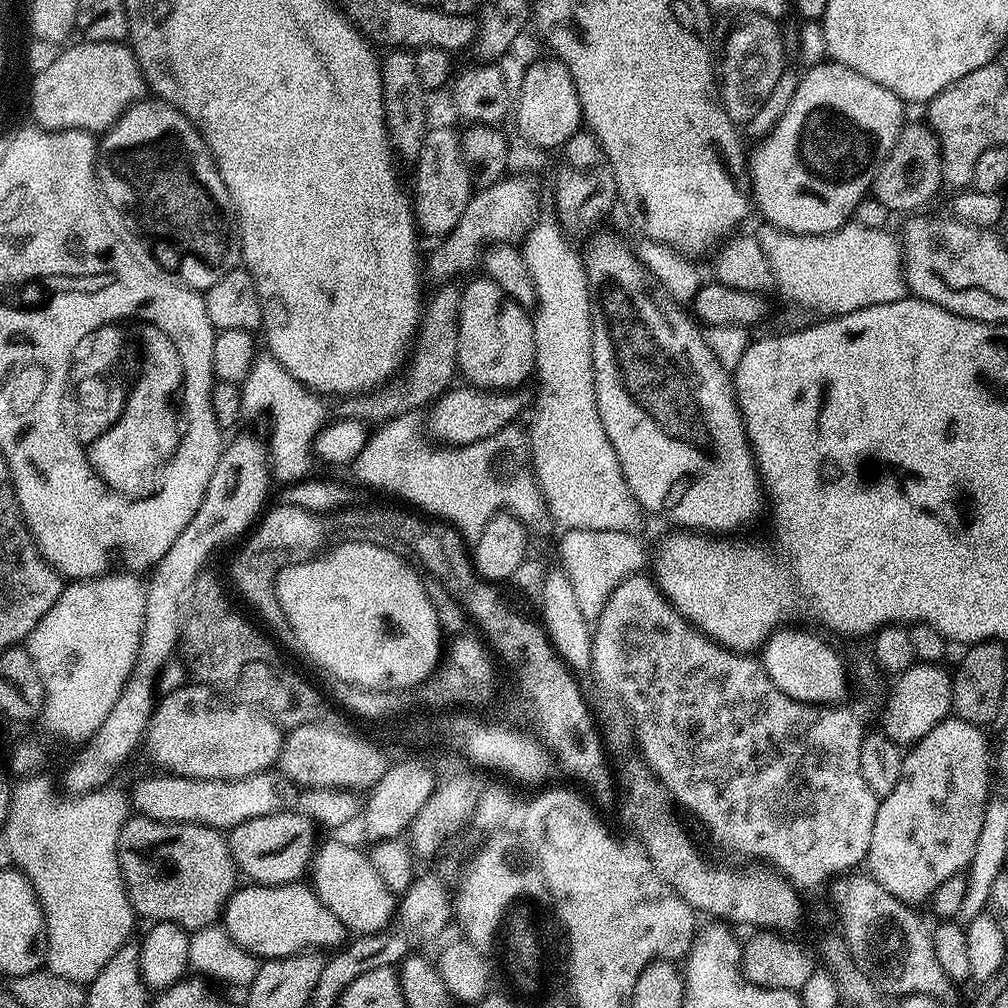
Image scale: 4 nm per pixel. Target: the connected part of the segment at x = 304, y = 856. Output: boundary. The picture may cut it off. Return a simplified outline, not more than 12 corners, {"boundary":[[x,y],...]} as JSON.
{"boundary":[[291,810],[227,833],[253,884],[309,875],[317,825]]}

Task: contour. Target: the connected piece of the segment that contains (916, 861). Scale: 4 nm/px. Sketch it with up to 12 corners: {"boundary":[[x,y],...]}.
{"boundary":[[955,714],[904,752],[866,868],[920,906],[974,858],[985,729]]}

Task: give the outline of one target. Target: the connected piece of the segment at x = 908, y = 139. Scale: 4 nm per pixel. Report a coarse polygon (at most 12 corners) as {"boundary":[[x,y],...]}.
{"boundary":[[905,123],[872,180],[889,214],[912,214],[944,184],[940,143]]}

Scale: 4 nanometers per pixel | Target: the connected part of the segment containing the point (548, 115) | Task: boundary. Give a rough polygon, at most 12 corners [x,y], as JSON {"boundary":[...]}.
{"boundary":[[561,60],[527,65],[514,96],[523,143],[559,150],[582,117]]}

